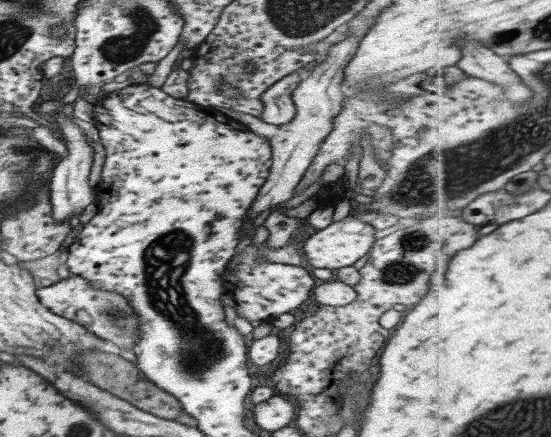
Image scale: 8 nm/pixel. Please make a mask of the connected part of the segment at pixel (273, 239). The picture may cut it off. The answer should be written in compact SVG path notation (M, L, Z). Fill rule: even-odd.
M280 210L270 212L262 224L268 230L264 245L270 249L279 249L286 245L303 224L306 224L306 220L286 216Z

